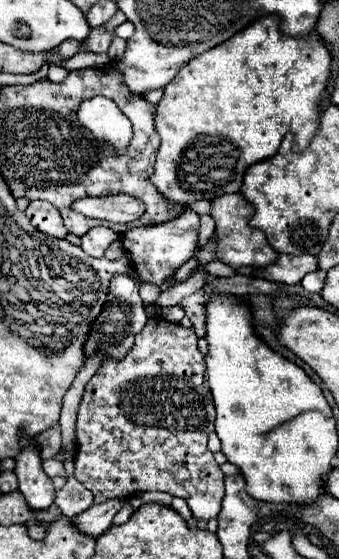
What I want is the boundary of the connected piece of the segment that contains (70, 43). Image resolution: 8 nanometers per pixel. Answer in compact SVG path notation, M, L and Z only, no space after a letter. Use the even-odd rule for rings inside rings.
M65 40L63 44L59 44L59 52L61 52L61 56L63 58L71 58L73 54L77 54L79 50L81 50L81 46L83 46L83 42L85 40Z

